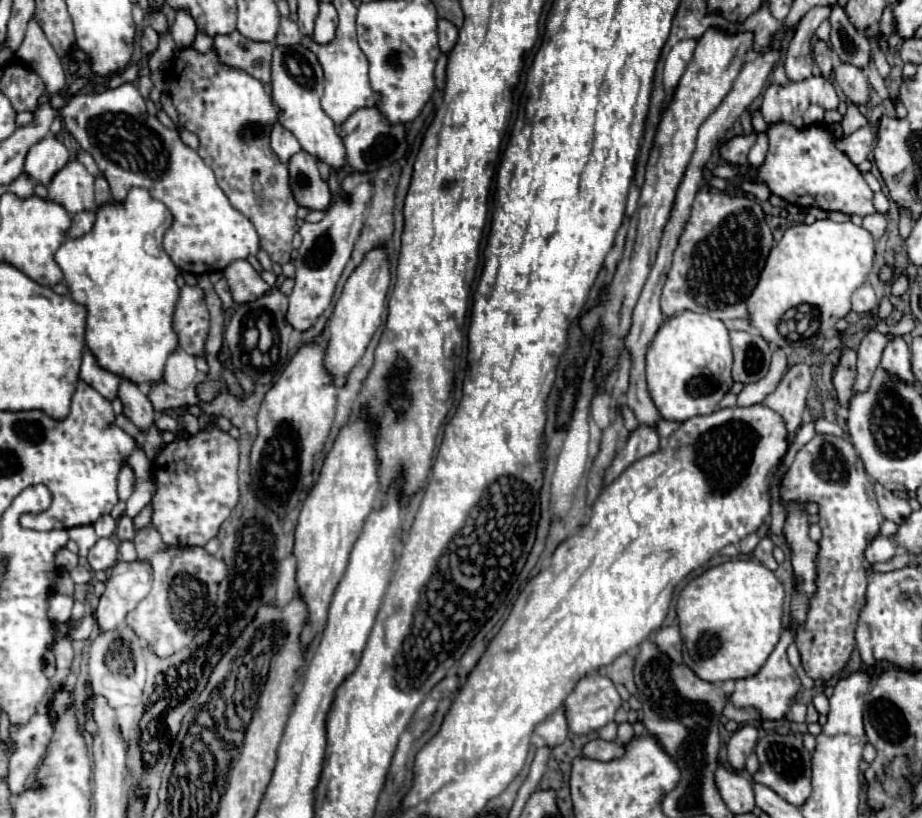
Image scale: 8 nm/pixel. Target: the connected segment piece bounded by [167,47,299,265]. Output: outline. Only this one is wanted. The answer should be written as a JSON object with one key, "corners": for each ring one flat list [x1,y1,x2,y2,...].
{"corners":[[191,47,183,49,173,71,175,75,167,75,167,91,179,113,179,125,199,137,197,153,213,167,229,203,255,225,261,249,271,261,289,263,299,207,289,191,287,163,281,163,269,145,269,133,277,121,277,107,271,95,261,81,245,71,219,63,215,51,199,55]]}

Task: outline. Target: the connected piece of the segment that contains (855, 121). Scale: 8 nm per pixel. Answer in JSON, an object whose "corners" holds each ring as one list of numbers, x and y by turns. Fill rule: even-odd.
{"corners":[[849,105,847,113,843,117,843,133,851,135,851,133,855,133,857,129,861,129,865,125,867,125,867,119,859,113,859,109,855,105]]}

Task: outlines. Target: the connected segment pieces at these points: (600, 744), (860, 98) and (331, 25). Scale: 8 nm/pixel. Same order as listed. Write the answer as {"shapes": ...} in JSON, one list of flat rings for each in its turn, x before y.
{"shapes":[[[595,739,591,743,585,745,583,749,583,755,589,757,589,759,595,759,595,761,613,761,613,759,619,759,625,755,625,747,623,745,617,745,615,741,603,741,603,739]],[[841,63,839,67,833,67,831,77,853,103,865,105,869,101,869,81,859,67]],[[323,1,319,5,319,17,315,21,315,33,313,33,313,39,321,45,329,43,333,37,335,37,335,31,337,31,337,11,333,7,333,3,329,1]]]}

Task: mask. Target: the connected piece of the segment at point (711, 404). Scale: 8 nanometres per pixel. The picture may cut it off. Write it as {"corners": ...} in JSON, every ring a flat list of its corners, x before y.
{"corners":[[683,311,671,317,647,349,647,385,663,419,683,423,695,415,709,415,717,409,725,391,733,385,733,353,729,331,723,321,709,315]]}

